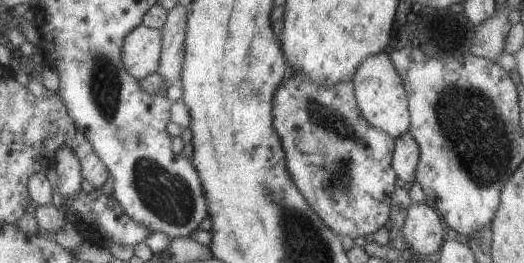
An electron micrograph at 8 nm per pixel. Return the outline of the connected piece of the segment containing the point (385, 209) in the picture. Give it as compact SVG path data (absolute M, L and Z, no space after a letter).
M289 68L288 75L281 84L273 92L273 128L275 134L279 136L282 149L284 150L285 166L293 184L301 193L301 196L307 201L307 204L313 209L313 212L323 221L323 224L330 228L339 237L349 236L351 239L358 236L367 236L373 234L379 227L389 222L389 201L392 192L395 190L393 182L395 182L396 174L390 165L391 155L394 149L394 138L384 133L378 128L372 127L360 113L354 97L354 88L350 80L336 82L334 85L319 85L307 78L305 73L301 71L291 72Z

